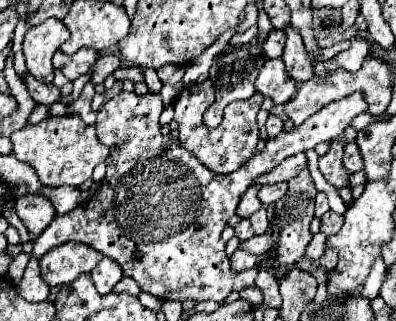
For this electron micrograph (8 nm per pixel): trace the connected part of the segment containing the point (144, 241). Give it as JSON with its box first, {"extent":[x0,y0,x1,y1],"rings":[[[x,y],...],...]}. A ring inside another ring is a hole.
{"extent":[31,91,367,303],"rings":[[[123,91],[117,97],[109,99],[97,113],[97,137],[99,141],[105,141],[105,145],[111,149],[111,155],[107,161],[115,161],[113,165],[107,165],[107,175],[101,181],[99,189],[91,197],[89,203],[77,205],[67,215],[57,215],[49,227],[39,235],[39,239],[33,239],[33,251],[31,257],[39,259],[47,251],[67,243],[67,241],[79,241],[89,247],[95,247],[95,251],[115,259],[127,277],[133,277],[141,291],[147,291],[159,299],[177,299],[187,301],[193,299],[195,303],[201,301],[217,301],[221,303],[231,291],[241,291],[243,287],[253,285],[257,277],[257,269],[249,269],[243,273],[231,271],[229,259],[225,255],[225,243],[221,241],[221,231],[227,225],[227,219],[235,213],[237,203],[241,195],[247,191],[251,183],[255,183],[257,177],[267,175],[273,167],[277,167],[287,157],[313,149],[321,141],[333,141],[339,139],[343,129],[351,123],[351,119],[367,109],[367,103],[363,101],[361,93],[353,93],[347,99],[335,101],[325,105],[321,111],[311,115],[303,125],[295,127],[293,131],[281,131],[277,137],[267,139],[265,149],[261,153],[255,153],[243,167],[239,167],[233,173],[219,175],[203,167],[195,155],[179,147],[177,141],[171,141],[167,135],[161,135],[159,115],[163,111],[163,101],[159,93],[145,93],[137,95],[135,91]],[[121,189],[121,227],[115,219],[115,193]]]}

